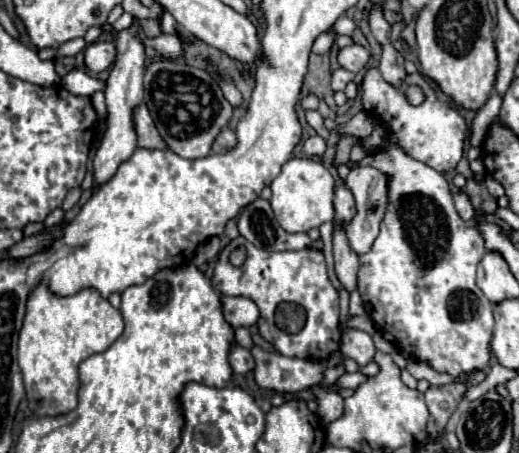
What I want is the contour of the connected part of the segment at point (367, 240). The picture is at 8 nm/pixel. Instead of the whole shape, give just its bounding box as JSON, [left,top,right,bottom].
[346,165,388,255]

